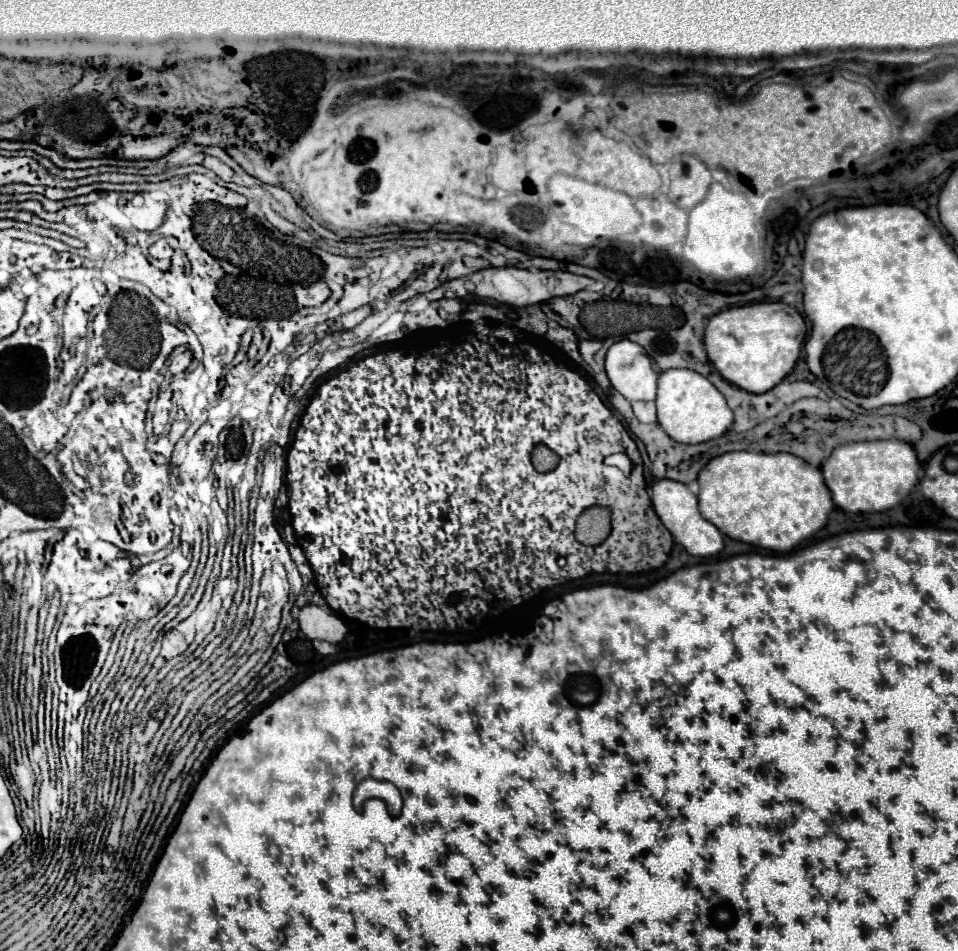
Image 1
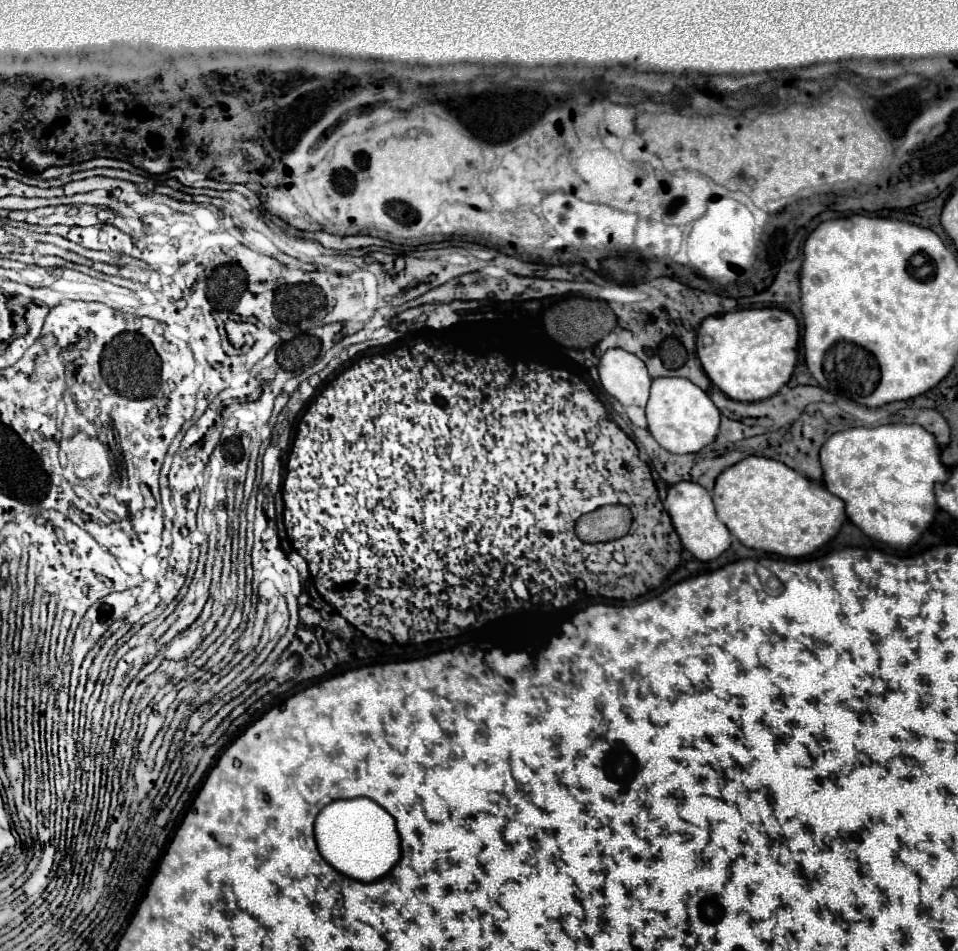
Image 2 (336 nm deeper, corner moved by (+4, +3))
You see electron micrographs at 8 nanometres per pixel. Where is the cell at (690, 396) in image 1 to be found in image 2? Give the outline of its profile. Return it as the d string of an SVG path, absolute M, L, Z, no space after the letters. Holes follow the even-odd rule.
M659 377L653 379L651 397L647 403L647 423L649 433L655 437L663 449L675 455L697 453L705 445L713 443L719 429L719 409L713 405L709 395L681 377Z

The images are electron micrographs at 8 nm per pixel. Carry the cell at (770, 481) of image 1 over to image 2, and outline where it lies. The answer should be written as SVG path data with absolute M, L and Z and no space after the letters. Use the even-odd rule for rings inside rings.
M745 457L743 461L727 467L717 477L713 489L713 501L717 507L719 521L723 521L731 531L731 535L735 535L745 547L777 553L781 557L791 557L791 559L801 559L821 549L829 539L833 539L839 533L845 521L843 501L833 493L829 493L823 483L805 479L801 473L789 469L785 463L767 457Z

